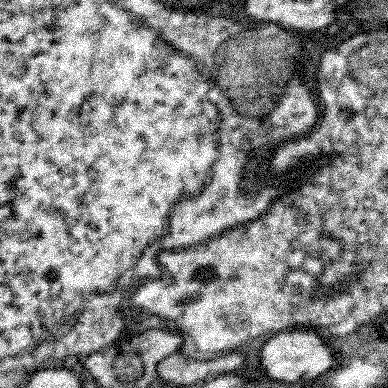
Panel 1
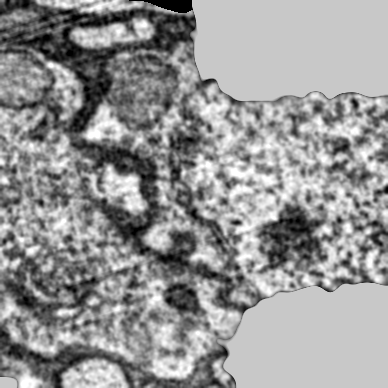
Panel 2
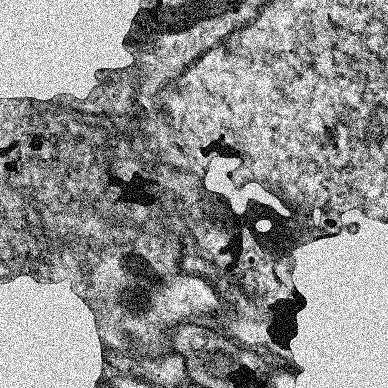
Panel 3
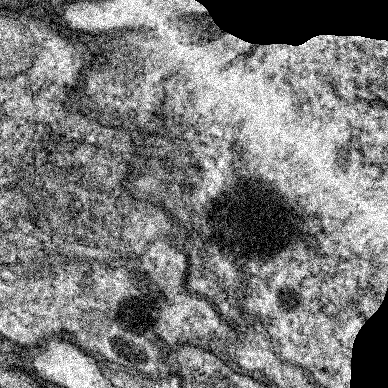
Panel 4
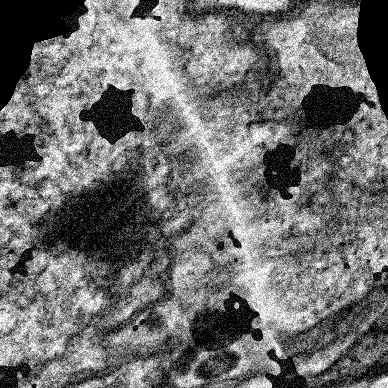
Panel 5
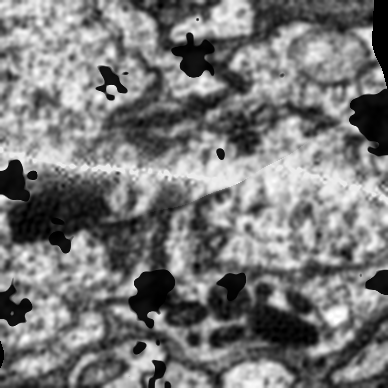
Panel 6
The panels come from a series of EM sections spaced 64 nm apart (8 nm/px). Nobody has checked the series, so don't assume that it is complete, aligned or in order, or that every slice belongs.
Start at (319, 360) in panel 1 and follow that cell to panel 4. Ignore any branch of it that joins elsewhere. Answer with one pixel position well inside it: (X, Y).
(59, 362)

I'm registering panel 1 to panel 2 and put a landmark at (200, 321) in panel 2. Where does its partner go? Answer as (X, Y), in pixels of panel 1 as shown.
(182, 296)

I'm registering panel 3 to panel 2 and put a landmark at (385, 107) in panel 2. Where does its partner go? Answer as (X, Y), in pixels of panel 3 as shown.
(357, 97)

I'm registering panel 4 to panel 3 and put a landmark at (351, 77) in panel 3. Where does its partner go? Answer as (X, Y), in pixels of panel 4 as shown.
(370, 102)

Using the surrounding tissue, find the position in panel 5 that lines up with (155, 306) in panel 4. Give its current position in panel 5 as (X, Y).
(197, 318)

